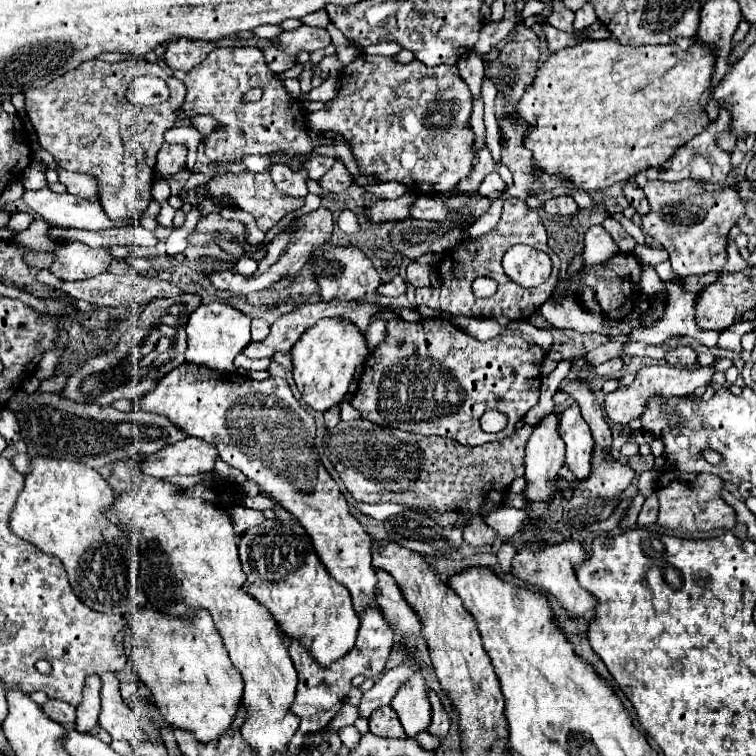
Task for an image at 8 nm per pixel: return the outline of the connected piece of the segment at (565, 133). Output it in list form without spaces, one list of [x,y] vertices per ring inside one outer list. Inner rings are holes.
[[[582,40],[558,50],[538,68],[534,84],[516,106],[516,116],[530,124],[524,146],[534,152],[538,168],[572,178],[574,186],[586,192],[630,180],[650,166],[664,164],[676,148],[710,124],[700,96],[710,88],[714,66],[716,54],[708,44],[692,44],[688,50],[680,50],[676,44],[634,48],[616,40]]]

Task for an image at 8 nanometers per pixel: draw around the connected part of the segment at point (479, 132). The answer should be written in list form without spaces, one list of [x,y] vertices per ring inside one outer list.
[[[474,100],[474,110],[472,110],[472,118],[470,118],[468,126],[472,128],[472,132],[476,136],[476,144],[474,144],[476,150],[480,150],[484,146],[484,120],[482,120],[482,116],[484,116],[484,104],[482,104],[482,100]]]

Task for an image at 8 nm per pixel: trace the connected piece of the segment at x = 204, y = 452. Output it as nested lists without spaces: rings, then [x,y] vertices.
[[[186,438],[182,442],[164,446],[160,452],[144,456],[144,474],[152,474],[154,478],[168,476],[190,476],[202,472],[214,472],[216,466],[216,446],[200,440]]]

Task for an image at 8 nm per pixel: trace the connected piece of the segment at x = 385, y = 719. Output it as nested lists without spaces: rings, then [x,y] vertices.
[[[382,706],[380,710],[374,710],[370,716],[370,732],[378,736],[388,736],[388,738],[406,738],[400,720],[396,718],[396,712],[392,706]]]

